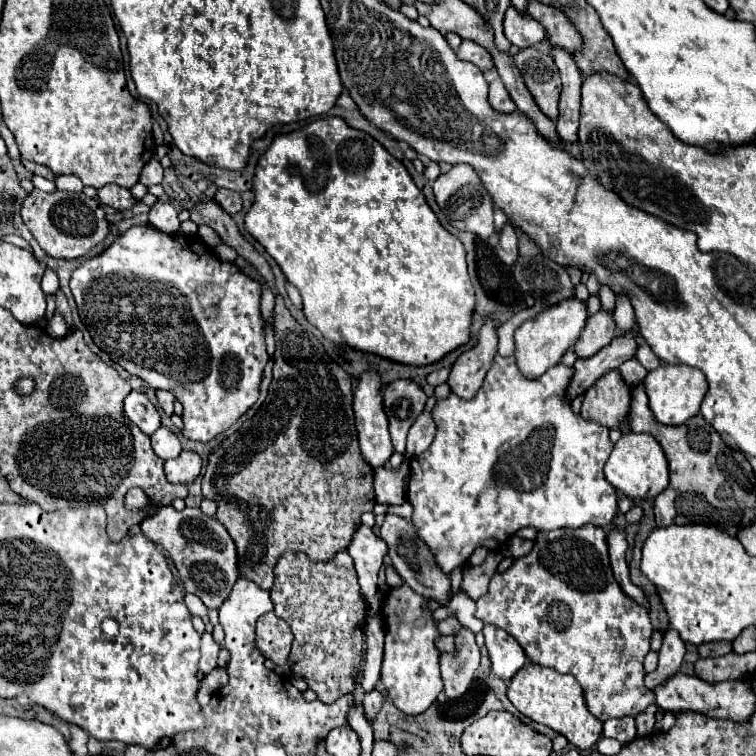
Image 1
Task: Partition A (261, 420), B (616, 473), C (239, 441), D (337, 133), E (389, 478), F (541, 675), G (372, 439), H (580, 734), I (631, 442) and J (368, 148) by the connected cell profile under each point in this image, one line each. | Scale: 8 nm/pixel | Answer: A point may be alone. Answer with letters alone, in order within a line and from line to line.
A C
B I
D J
E
F H
G

